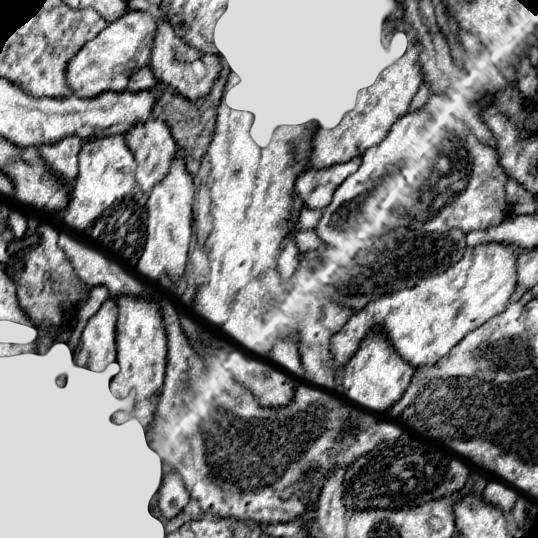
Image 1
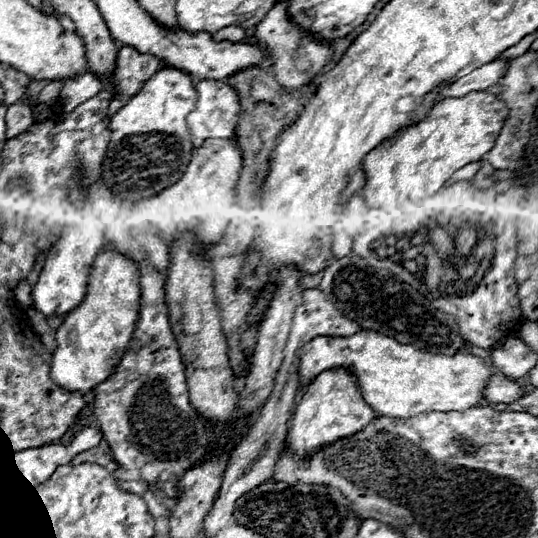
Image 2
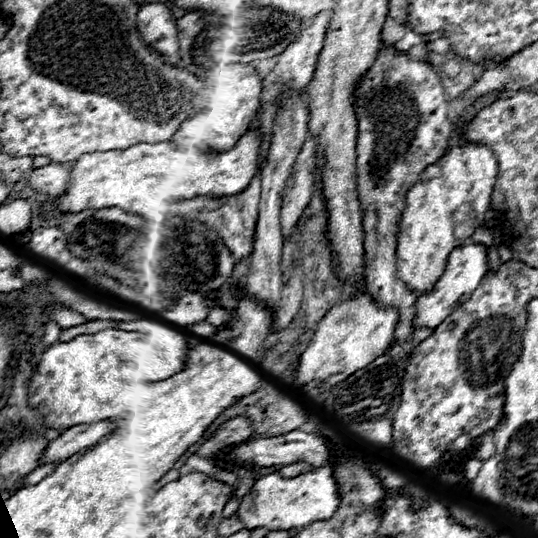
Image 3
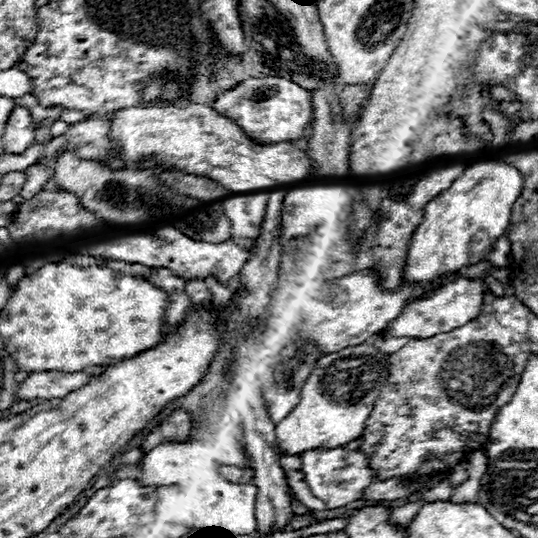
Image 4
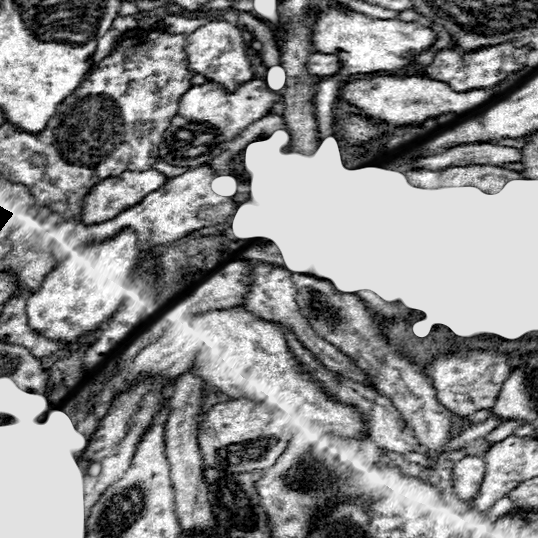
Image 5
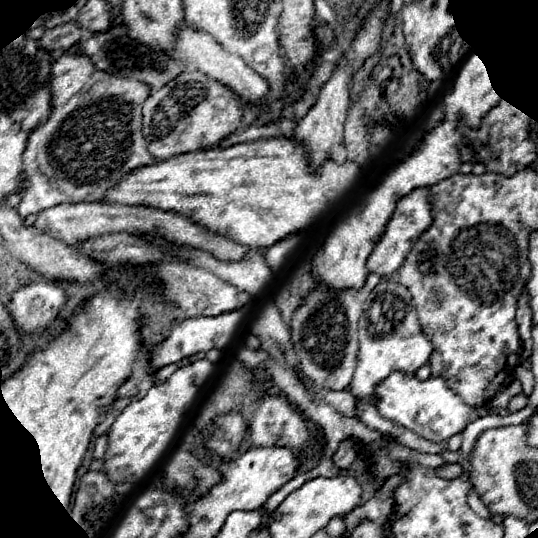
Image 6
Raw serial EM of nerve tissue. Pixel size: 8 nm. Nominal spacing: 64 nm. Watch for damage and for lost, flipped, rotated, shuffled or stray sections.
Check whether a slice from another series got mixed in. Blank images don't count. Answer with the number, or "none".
none

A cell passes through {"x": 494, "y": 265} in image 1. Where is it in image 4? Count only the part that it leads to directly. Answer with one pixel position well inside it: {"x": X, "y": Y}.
{"x": 189, "y": 136}

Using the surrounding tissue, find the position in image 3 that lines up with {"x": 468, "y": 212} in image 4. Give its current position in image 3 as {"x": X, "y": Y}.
{"x": 448, "y": 193}

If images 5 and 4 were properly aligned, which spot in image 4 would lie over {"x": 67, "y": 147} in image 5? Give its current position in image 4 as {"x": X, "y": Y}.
{"x": 499, "y": 358}

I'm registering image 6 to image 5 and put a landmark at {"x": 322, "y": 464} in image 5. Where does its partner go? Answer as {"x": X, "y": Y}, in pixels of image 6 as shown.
{"x": 100, "y": 143}

